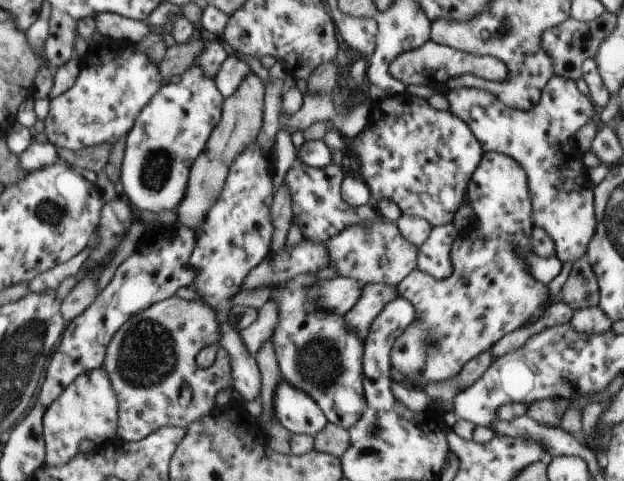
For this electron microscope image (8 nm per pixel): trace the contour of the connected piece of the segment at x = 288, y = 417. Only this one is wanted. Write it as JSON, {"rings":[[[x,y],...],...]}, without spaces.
{"rings":[[[279,381],[273,391],[273,415],[292,434],[314,436],[327,423],[319,405],[287,381]]]}

